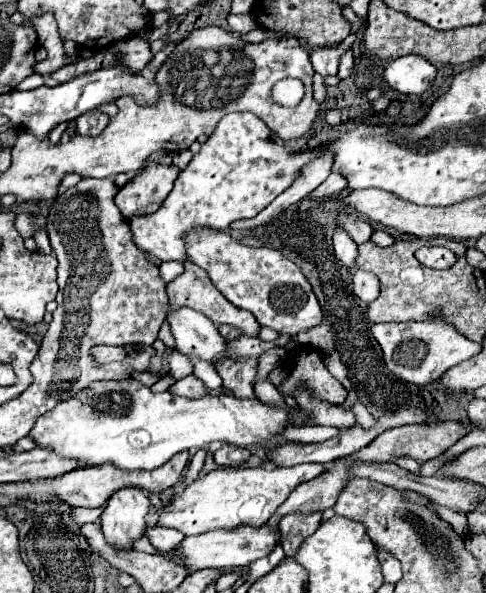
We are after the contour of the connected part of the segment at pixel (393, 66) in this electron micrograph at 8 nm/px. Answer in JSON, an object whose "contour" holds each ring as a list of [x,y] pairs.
{"contour":[[[407,54],[387,64],[383,78],[401,94],[423,94],[437,76],[435,66],[421,54]]]}

